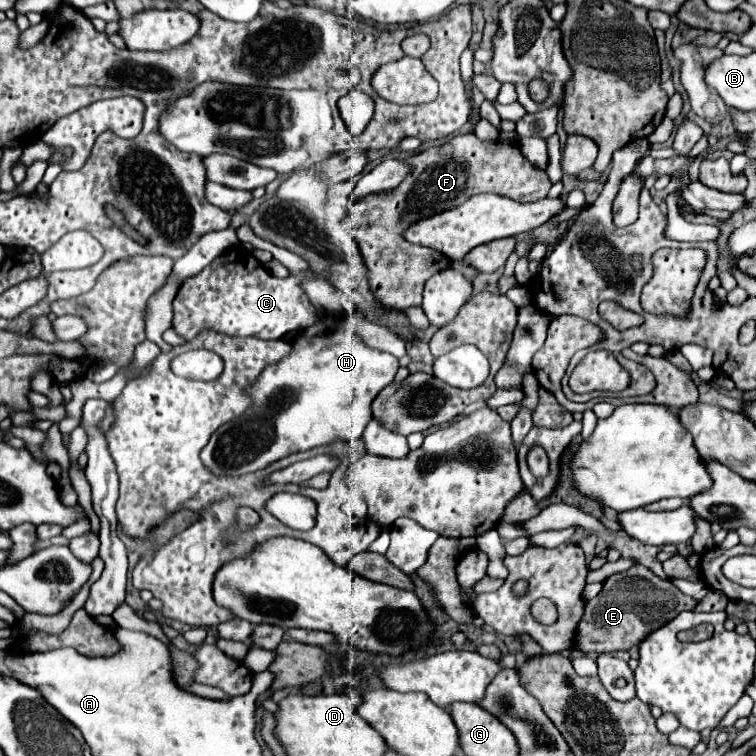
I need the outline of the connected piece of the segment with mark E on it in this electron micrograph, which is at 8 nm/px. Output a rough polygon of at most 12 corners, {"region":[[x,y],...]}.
{"region":[[645,566],[605,580],[577,650],[637,646],[695,598]]}

